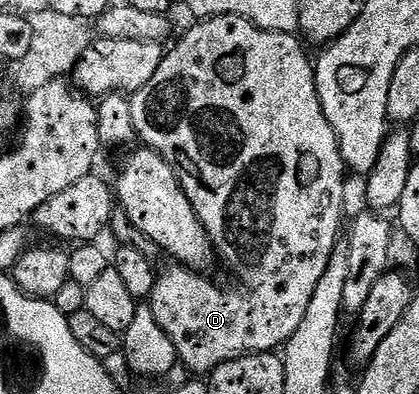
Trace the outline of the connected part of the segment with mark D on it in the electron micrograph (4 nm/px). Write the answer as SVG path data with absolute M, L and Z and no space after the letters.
M241 16L211 17L194 23L194 28L172 49L166 51L159 70L155 70L155 78L147 82L138 92L131 96L131 118L135 118L135 130L140 143L144 147L155 150L175 170L195 214L203 222L207 234L213 243L214 253L237 275L237 280L245 288L220 288L212 284L208 275L176 270L177 272L161 272L157 277L157 285L147 297L149 309L155 314L155 322L163 326L165 333L175 342L179 364L189 374L212 373L223 362L238 360L241 356L251 356L258 352L273 352L280 349L295 334L299 322L307 315L307 306L315 294L315 286L319 286L319 278L323 278L323 270L327 270L327 262L331 262L331 254L339 247L343 236L341 215L345 212L345 176L347 169L341 156L341 147L337 145L337 135L327 122L327 114L323 114L323 106L317 93L317 73L314 61L305 53L306 45L296 35L275 33L260 29L259 26L244 20Z

